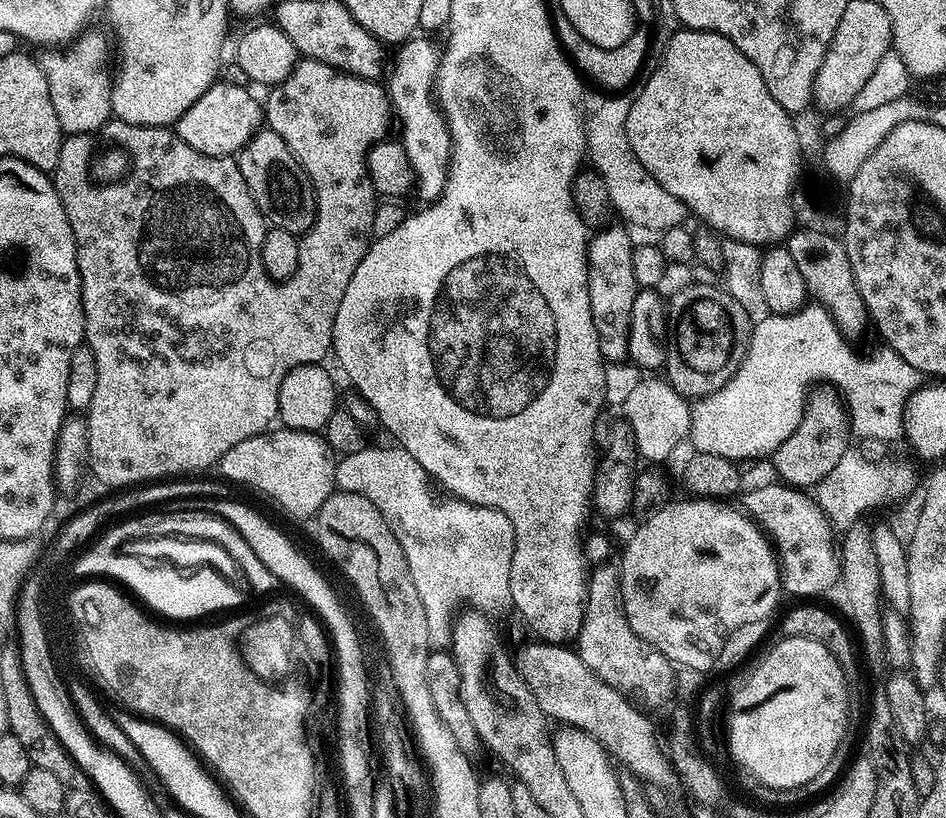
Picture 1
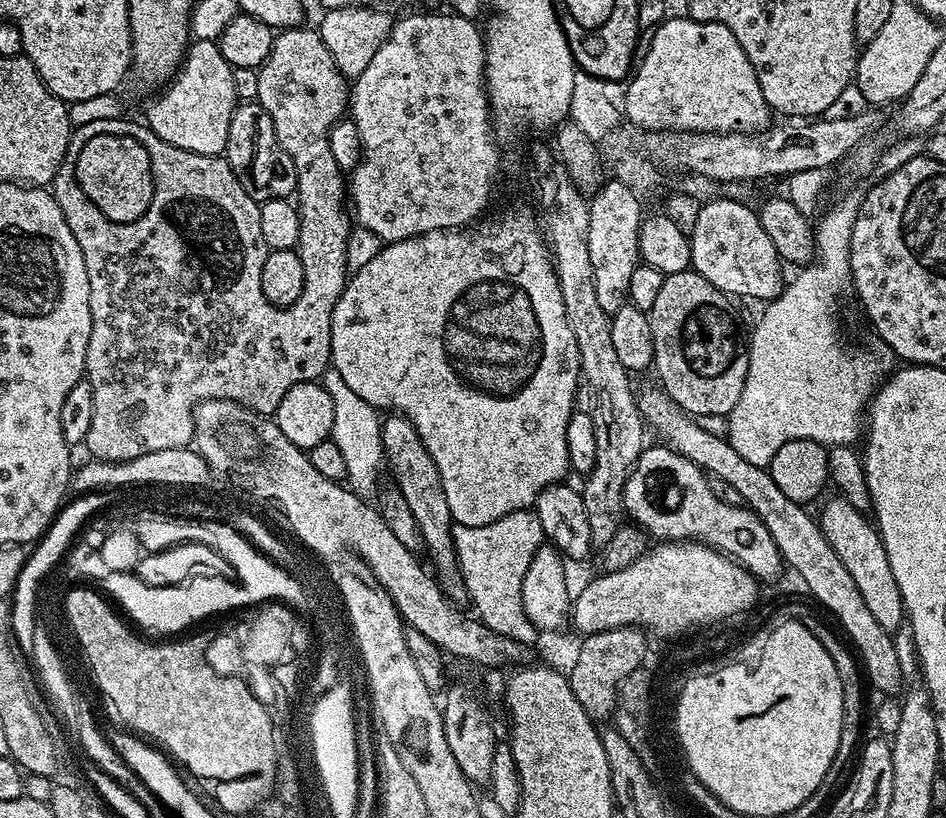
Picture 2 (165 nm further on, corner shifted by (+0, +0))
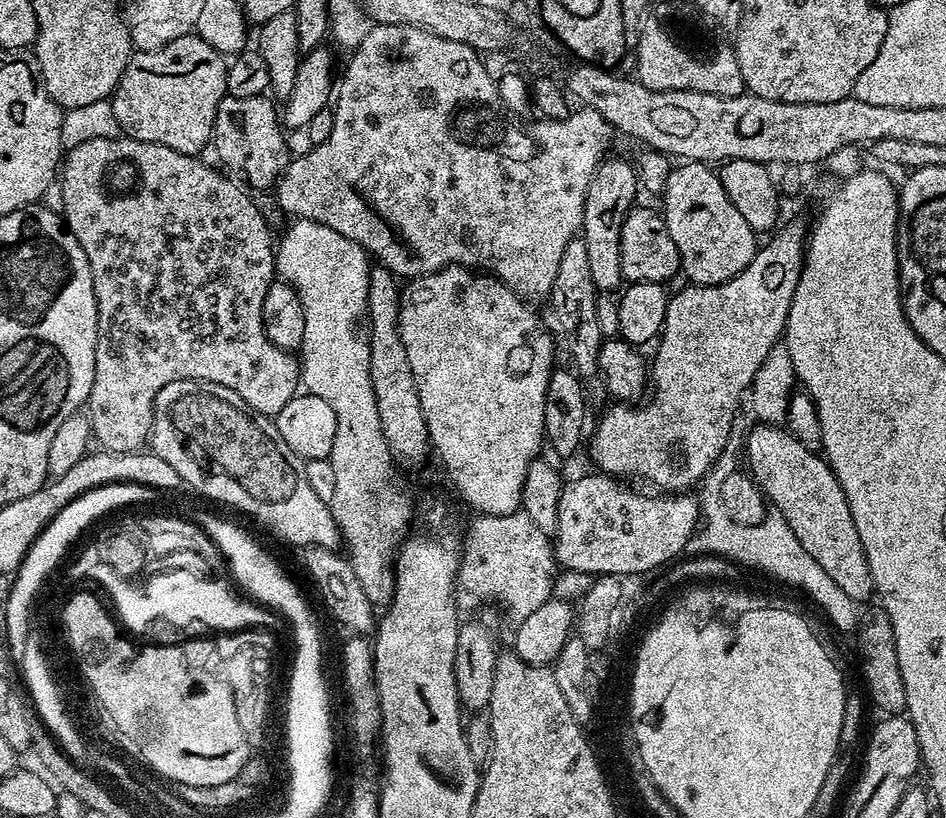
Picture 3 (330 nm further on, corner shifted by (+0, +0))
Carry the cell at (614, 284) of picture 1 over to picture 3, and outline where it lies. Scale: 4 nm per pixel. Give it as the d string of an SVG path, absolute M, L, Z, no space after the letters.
M605 159L601 164L584 199L582 239L586 246L586 259L590 261L590 278L594 278L594 286L600 294L615 293L625 283L622 274L622 226L634 207L632 199L638 193L635 167L624 160L612 159Z

